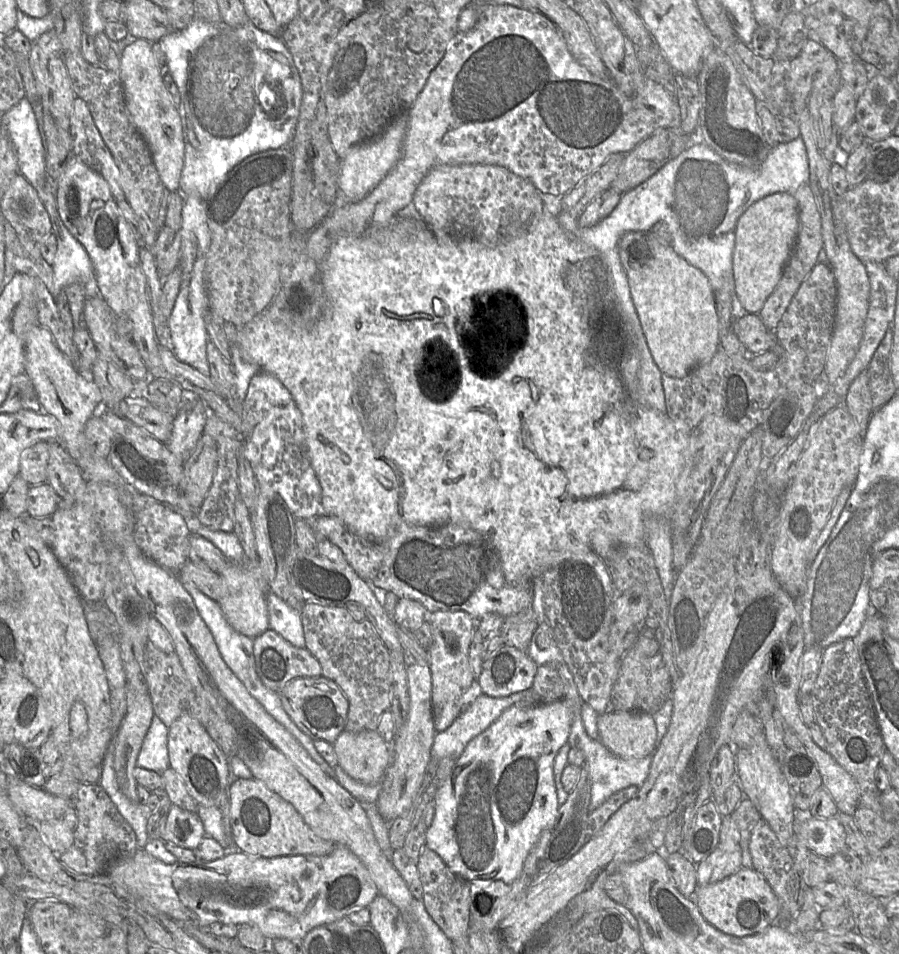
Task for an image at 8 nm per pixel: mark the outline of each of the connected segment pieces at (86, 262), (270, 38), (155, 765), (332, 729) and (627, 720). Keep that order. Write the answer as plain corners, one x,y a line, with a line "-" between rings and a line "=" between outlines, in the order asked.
58,210
55,229
51,234
56,235
58,240
58,250
52,268
41,258
35,260
40,270
39,278
51,294
57,297
66,287
74,284
82,285
87,296
96,293
92,261
83,245
63,224
=
194,18
183,30
176,30
160,40
180,95
185,156
179,189
184,197
207,198
225,180
231,170
246,158
289,144
297,129
303,101
303,87
293,57
279,35
267,33
254,24
231,28
224,22
212,24
=
155,716
144,738
137,766
163,773
169,767
168,735
169,727
=
322,675
302,677
289,681
280,691
282,705
297,727
311,739
334,744
344,731
349,711
349,701
341,688
=
608,711
599,714
597,727
600,742
620,758
646,757
657,748
657,727
651,714

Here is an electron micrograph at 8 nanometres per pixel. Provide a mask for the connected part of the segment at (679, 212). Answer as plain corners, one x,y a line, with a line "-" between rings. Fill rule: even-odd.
801,138
778,143
771,148
765,161
758,167
746,167
730,163
716,154
705,143
695,143
661,167
648,180
622,194
617,206
605,218
589,227
580,227
576,233
568,233
570,239
582,239
601,259
609,282
616,319
621,321
625,340
638,352
637,400
645,406
669,415
663,390
662,375
647,346
637,313
631,298
625,270
619,257
620,238
628,232
651,230
657,222
665,222
672,233
672,249
694,268
699,269
710,279
715,291
725,291
734,295
733,251
735,228
741,215
758,200
775,193
791,193
809,181
807,150

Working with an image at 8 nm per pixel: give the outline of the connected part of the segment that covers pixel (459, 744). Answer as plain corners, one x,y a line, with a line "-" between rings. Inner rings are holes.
524,692
493,698
481,694
474,703
444,732
435,735
432,760
453,758
457,761
467,745
484,732
508,708
525,703

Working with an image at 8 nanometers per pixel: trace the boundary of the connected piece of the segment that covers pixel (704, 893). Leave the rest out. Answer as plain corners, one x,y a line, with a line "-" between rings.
741,867
723,880
697,889
695,902
708,923
723,933
737,937
760,933
775,924
781,915
778,897
752,867

